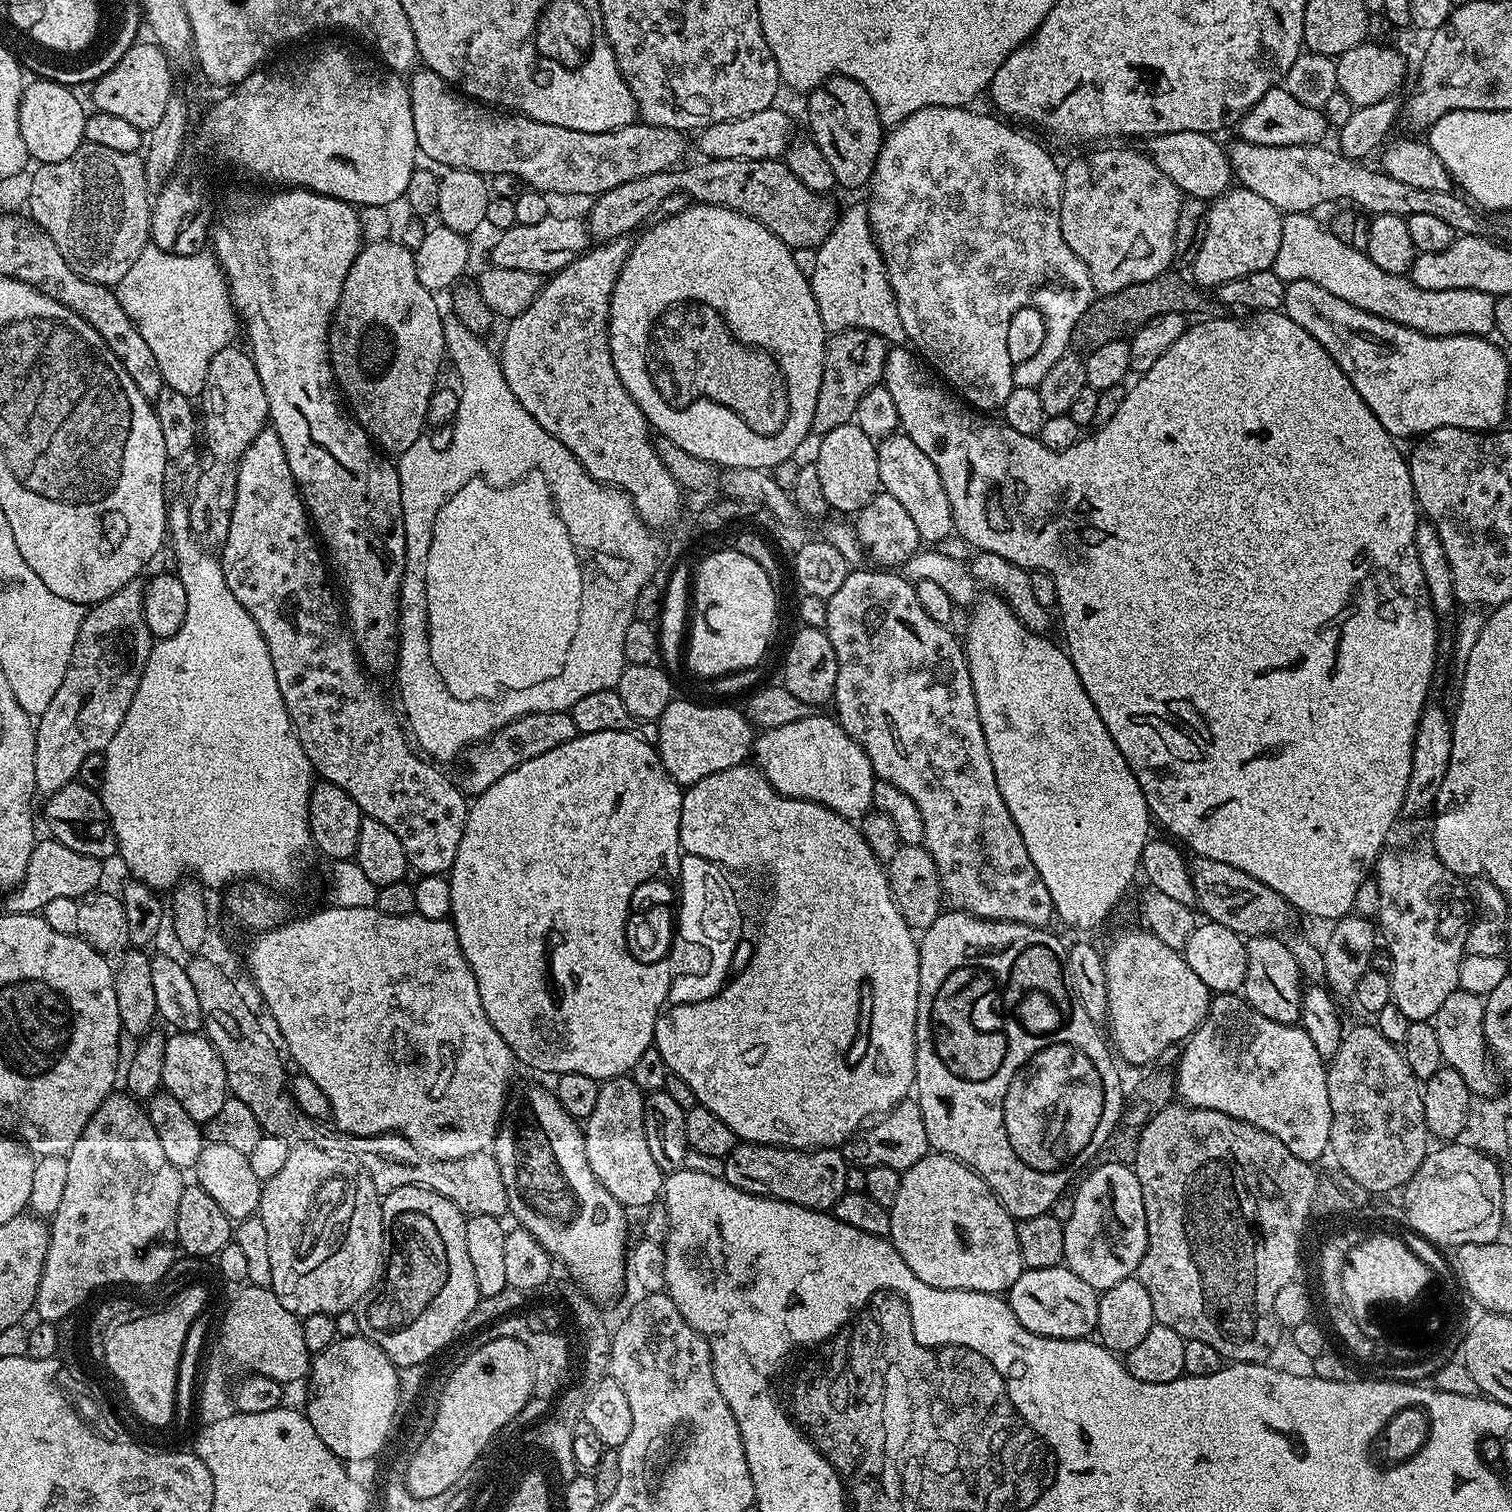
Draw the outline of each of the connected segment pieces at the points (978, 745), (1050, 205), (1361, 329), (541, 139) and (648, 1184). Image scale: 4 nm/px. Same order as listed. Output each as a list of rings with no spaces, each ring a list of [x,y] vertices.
[[[856,570],[849,571],[848,577],[839,587],[838,592],[830,597],[826,603],[828,605],[828,623],[826,631],[830,642],[836,651],[836,660],[840,665],[838,666],[838,678],[836,679],[836,695],[834,697],[834,705],[836,704],[836,712],[834,711],[835,719],[842,726],[842,730],[846,730],[846,734],[852,737],[856,743],[862,745],[866,758],[872,764],[873,773],[879,779],[886,780],[888,783],[895,786],[898,790],[910,798],[910,802],[914,802],[914,806],[920,811],[922,818],[922,826],[924,827],[924,842],[923,847],[927,848],[930,855],[934,858],[934,866],[940,875],[940,889],[944,891],[944,900],[947,901],[953,909],[961,912],[968,912],[971,916],[979,916],[982,920],[990,920],[993,922],[1007,922],[1009,924],[1031,924],[1033,928],[1044,928],[1048,926],[1051,920],[1054,920],[1054,909],[1052,906],[1052,899],[1050,898],[1050,890],[1046,890],[1046,882],[1042,882],[1042,874],[1038,874],[1038,870],[1034,866],[1034,862],[1030,862],[1030,850],[1026,850],[1026,842],[1022,842],[1022,834],[1018,830],[1018,826],[1014,826],[1014,818],[1010,818],[1010,810],[1006,810],[1006,802],[1002,800],[1002,790],[998,790],[998,782],[994,778],[994,766],[990,762],[990,750],[986,750],[986,734],[982,732],[982,722],[978,716],[978,702],[974,698],[974,686],[970,678],[970,670],[968,669],[968,658],[962,647],[961,641],[956,641],[956,636],[951,631],[953,630],[949,625],[939,624],[934,622],[934,618],[930,618],[930,614],[926,614],[926,610],[922,610],[922,602],[918,602],[918,594],[916,593],[916,585],[913,581],[905,578],[903,575],[897,574],[892,570],[876,570],[880,572],[856,572]]]
[[[968,106],[923,108],[910,114],[910,118],[895,125],[885,135],[884,145],[880,148],[870,185],[870,193],[872,192],[870,215],[872,233],[884,256],[884,264],[888,269],[889,282],[895,292],[903,331],[905,333],[908,331],[912,335],[913,342],[917,344],[915,347],[922,353],[923,359],[971,407],[988,414],[991,413],[991,408],[1003,409],[1014,387],[1014,381],[1012,381],[1014,368],[1007,356],[1007,330],[1010,328],[1014,314],[1024,307],[1036,308],[1043,314],[1048,333],[1045,335],[1045,344],[1041,348],[1040,356],[1044,358],[1049,356],[1048,360],[1053,362],[1069,351],[1068,343],[1070,345],[1073,343],[1076,323],[1082,318],[1082,314],[1086,314],[1086,310],[1092,304],[1094,289],[1088,267],[1082,262],[1082,258],[1078,258],[1078,254],[1074,254],[1074,250],[1070,250],[1062,232],[1060,207],[1064,193],[1064,173],[1061,165],[1059,163],[1056,165],[1055,158],[1038,141],[1031,140],[1026,133],[1019,132],[1016,128],[1011,128],[1011,126],[1016,126],[1005,122],[999,115],[983,116],[980,112],[971,112],[972,110]]]
[[[1309,280],[1285,283],[1282,311],[1330,353],[1393,438],[1420,438],[1439,428],[1490,432],[1503,425],[1508,412],[1508,360],[1499,343],[1491,344],[1483,336],[1427,336],[1358,310]]]
[[[416,70],[411,73],[410,91],[416,147],[423,159],[425,156],[426,159],[433,160],[428,161],[433,165],[441,164],[441,169],[444,170],[461,168],[478,172],[485,178],[513,176],[516,180],[525,180],[528,183],[525,185],[529,189],[551,194],[553,197],[556,195],[595,198],[603,192],[614,190],[614,186],[634,182],[634,178],[675,169],[679,165],[676,163],[688,152],[688,144],[684,141],[687,140],[685,133],[676,132],[673,128],[637,122],[613,132],[579,132],[566,126],[554,126],[531,120],[523,114],[505,114],[461,94],[438,73],[427,70]]]
[[[631,1075],[615,1076],[600,1086],[600,1104],[583,1125],[584,1145],[590,1168],[604,1186],[614,1194],[625,1209],[647,1209],[649,1204],[661,1199],[665,1173],[654,1162],[650,1146],[646,1144],[644,1129],[644,1097]]]

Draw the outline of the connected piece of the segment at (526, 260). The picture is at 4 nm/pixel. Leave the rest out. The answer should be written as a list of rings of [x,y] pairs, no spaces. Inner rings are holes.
[[[549,214],[542,222],[534,222],[534,226],[516,224],[509,232],[502,233],[500,241],[492,248],[491,263],[498,268],[526,270],[541,278],[548,278],[589,251],[588,240],[590,241],[590,229],[583,219]]]

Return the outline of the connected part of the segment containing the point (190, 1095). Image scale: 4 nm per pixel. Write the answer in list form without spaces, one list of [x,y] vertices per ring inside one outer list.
[[[181,1031],[172,1035],[176,1036],[169,1035],[164,1042],[163,1087],[182,1102],[182,1110],[186,1110],[190,1118],[210,1122],[230,1096],[224,1062],[207,1035]]]

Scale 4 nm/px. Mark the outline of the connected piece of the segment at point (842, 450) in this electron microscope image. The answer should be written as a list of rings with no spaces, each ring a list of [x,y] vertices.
[[[855,422],[823,433],[821,440],[824,441],[816,452],[814,467],[820,479],[825,505],[840,512],[859,514],[882,488],[878,474],[877,441],[870,439]]]

